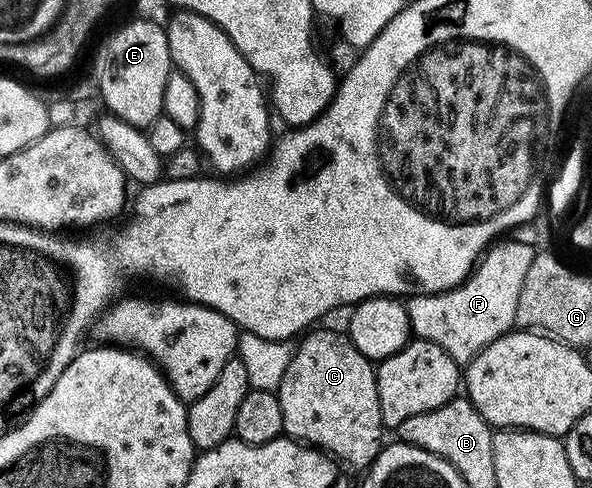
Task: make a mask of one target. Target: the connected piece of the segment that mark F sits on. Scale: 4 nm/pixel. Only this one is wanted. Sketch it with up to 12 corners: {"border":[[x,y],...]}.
{"border":[[538,249],[484,250],[462,284],[407,298],[419,340],[461,367],[516,325]]}

